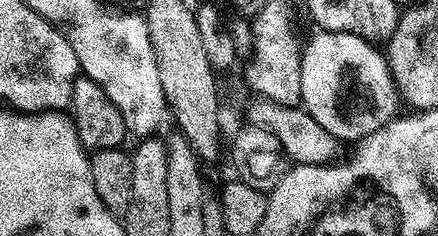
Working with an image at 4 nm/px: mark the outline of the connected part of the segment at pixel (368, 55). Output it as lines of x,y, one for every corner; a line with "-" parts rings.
316,31
312,38
307,38
303,46
302,55
302,95
300,100
302,108
311,117
318,119
318,127
322,127
329,135
336,138
337,142
352,141
359,143
364,138
389,125
397,116
396,108
402,105
402,98
392,72
388,66
388,58
380,53
375,44
353,33
325,33

